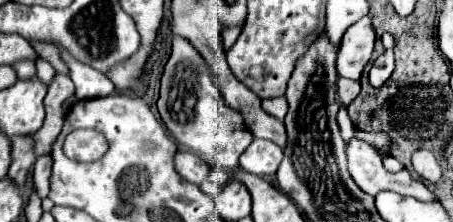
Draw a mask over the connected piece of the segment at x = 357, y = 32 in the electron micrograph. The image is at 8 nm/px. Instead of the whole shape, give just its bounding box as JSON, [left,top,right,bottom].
[337,16,375,78]

